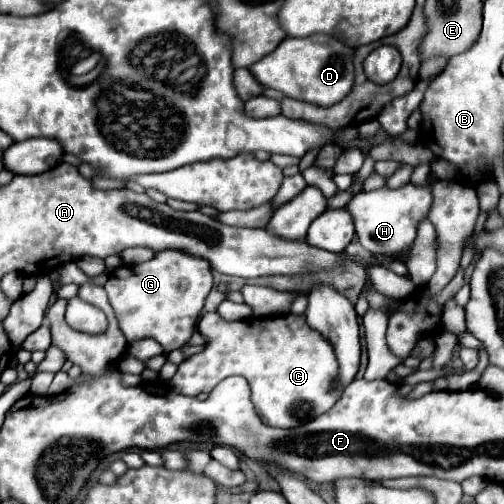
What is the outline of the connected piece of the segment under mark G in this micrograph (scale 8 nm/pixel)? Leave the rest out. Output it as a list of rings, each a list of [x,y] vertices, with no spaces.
[[[158,251],[146,263],[118,267],[104,287],[126,339],[132,343],[152,337],[170,353],[182,349],[196,331],[200,311],[214,281],[206,259],[196,259],[186,251]]]

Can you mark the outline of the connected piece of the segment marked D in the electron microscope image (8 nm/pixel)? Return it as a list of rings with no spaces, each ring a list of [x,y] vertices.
[[[310,35],[310,37],[288,37],[280,43],[276,51],[266,55],[262,61],[250,67],[252,75],[264,83],[264,87],[278,89],[292,99],[314,103],[314,105],[334,105],[348,91],[352,91],[354,83],[354,63],[352,63],[354,49],[332,39],[332,35]]]

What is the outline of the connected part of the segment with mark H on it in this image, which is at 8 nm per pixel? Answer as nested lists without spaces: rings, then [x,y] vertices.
[[[404,185],[398,189],[376,189],[368,193],[358,193],[346,209],[354,215],[356,223],[356,235],[360,239],[360,245],[370,251],[372,255],[388,255],[388,257],[400,257],[404,251],[408,251],[416,239],[416,229],[422,219],[428,217],[428,211],[432,207],[432,189],[430,185]]]

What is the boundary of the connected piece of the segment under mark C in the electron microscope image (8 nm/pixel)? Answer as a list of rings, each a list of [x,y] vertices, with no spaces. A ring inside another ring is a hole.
[[[208,313],[198,323],[198,331],[208,339],[208,345],[198,355],[192,355],[184,363],[178,365],[176,375],[168,381],[168,385],[182,395],[200,395],[210,393],[220,379],[230,375],[242,375],[252,389],[252,403],[262,421],[270,427],[292,429],[300,427],[300,423],[308,423],[318,415],[326,413],[338,399],[340,391],[336,391],[336,353],[332,343],[324,339],[318,331],[308,327],[306,317],[286,315],[276,319],[242,319],[242,321],[226,321],[218,313]]]

